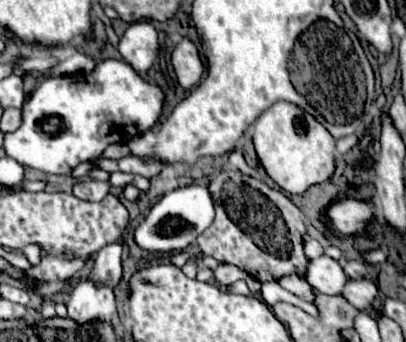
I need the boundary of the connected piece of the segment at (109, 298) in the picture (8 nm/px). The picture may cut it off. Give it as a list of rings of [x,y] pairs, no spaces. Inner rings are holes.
[[[81,280],[67,302],[69,318],[77,324],[113,322],[117,318],[115,296],[111,288],[97,288],[91,280]]]

